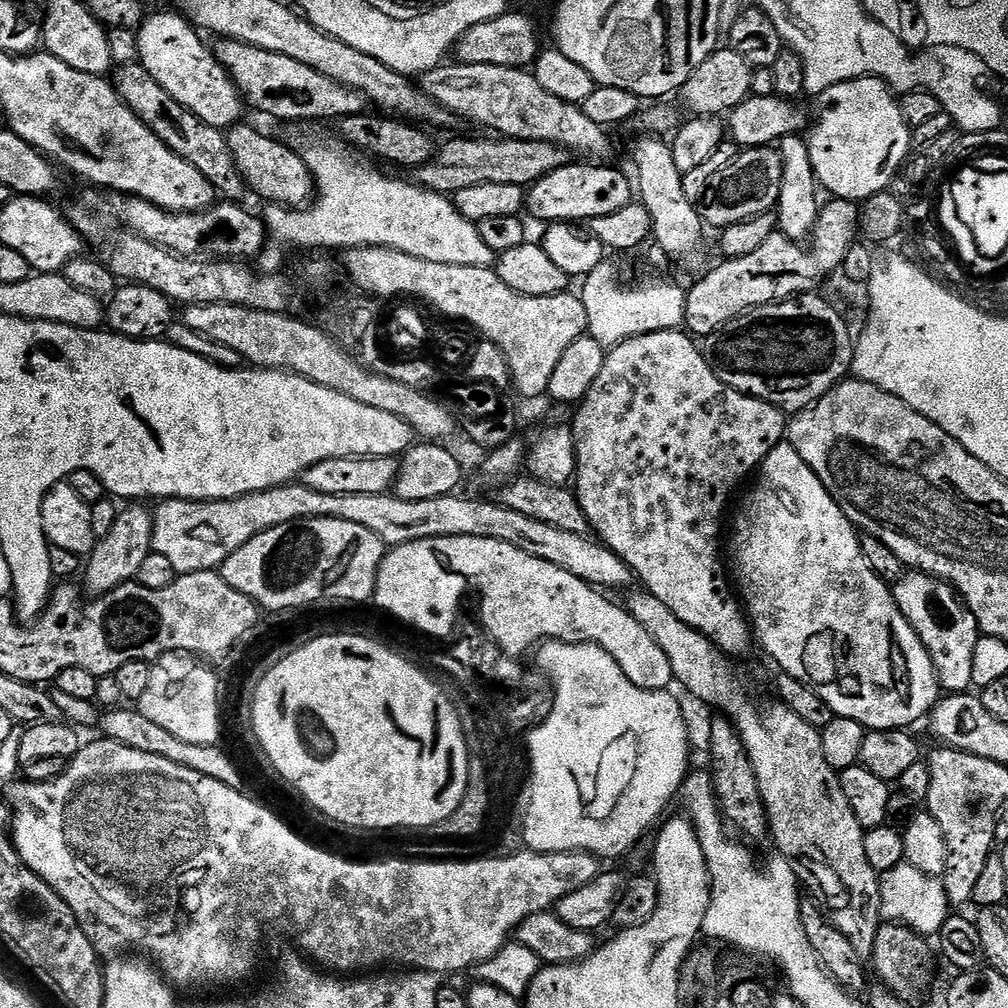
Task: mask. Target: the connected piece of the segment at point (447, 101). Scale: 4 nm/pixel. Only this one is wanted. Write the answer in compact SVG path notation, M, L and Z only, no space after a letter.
M448 62L439 68L431 68L423 73L422 87L431 100L436 100L455 117L462 116L473 120L484 128L493 128L493 133L513 140L537 140L538 142L554 142L569 153L581 152L581 157L608 156L612 148L608 142L605 125L586 118L583 107L562 102L562 98L554 98L550 90L542 90L538 86L535 75L523 68L507 68L506 66L470 66L459 62Z

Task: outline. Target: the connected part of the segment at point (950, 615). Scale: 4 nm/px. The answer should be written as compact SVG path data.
M908 570L891 585L898 610L918 634L922 646L934 662L941 689L948 694L964 694L973 687L974 646L982 635L974 614L965 606L955 588L947 580L940 580L928 572Z

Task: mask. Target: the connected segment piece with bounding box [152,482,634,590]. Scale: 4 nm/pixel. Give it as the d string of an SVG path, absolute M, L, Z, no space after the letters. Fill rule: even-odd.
M293 482L229 500L164 498L157 503L160 505L155 505L152 513L152 551L163 554L181 576L210 572L219 569L234 550L246 546L246 542L262 534L262 530L295 520L342 518L346 522L366 526L366 530L370 530L370 534L378 534L386 546L439 536L494 538L582 578L597 590L627 589L627 584L633 583L630 566L626 566L626 562L622 562L622 558L601 544L599 539L558 530L558 526L526 518L526 514L518 514L518 510L510 510L499 502L491 504L488 500L471 500L460 495L410 502L400 500L395 494L318 494L318 490L310 490L310 486L302 482Z

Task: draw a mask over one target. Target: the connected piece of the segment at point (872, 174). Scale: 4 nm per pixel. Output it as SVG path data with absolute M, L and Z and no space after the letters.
M859 76L857 80L838 82L815 93L814 100L816 105L813 106L812 112L816 117L813 120L811 117L806 139L817 185L823 191L825 188L829 197L853 202L863 202L879 192L889 191L893 187L891 184L896 171L903 166L908 151L913 151L914 148L912 129L902 118L900 101L894 95L893 89L877 76Z

